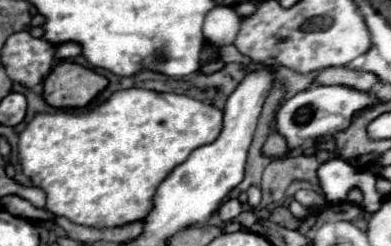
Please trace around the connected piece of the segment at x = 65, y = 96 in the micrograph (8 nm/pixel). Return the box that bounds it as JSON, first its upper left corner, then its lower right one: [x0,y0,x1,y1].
[43,61,107,109]

